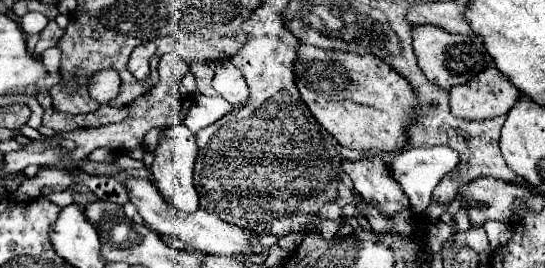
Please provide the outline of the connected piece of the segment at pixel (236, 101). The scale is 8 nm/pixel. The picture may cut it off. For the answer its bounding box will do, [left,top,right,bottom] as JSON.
[212,61,248,105]

